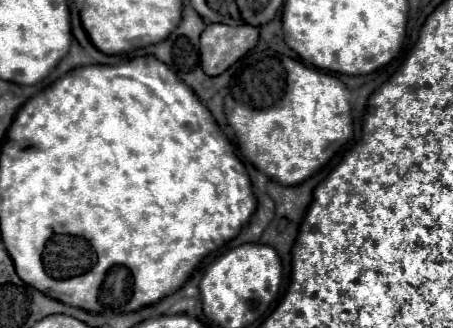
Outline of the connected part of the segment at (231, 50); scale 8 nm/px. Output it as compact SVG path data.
M207 25L201 33L201 67L205 75L217 77L227 71L241 55L257 45L259 29L249 25Z

